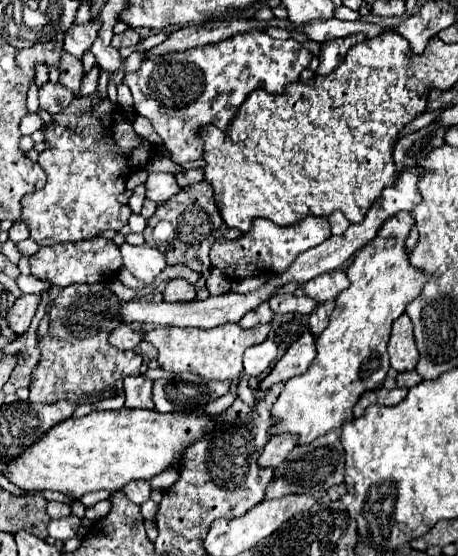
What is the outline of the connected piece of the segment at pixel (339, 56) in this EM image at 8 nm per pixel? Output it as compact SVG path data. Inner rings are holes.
M354 34L354 36L346 36L346 38L336 38L328 40L321 45L319 55L319 66L315 71L315 75L328 75L335 70L344 59L348 52L348 48L352 44L362 42L366 36L364 34Z

